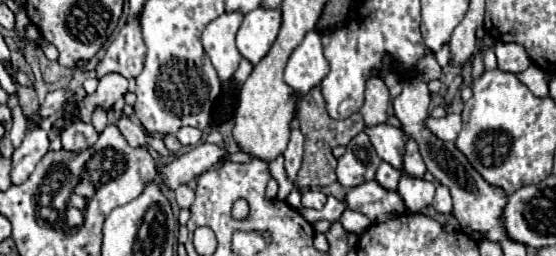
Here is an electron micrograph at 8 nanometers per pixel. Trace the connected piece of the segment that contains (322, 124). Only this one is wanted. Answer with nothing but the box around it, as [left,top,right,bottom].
[297,87,365,189]

